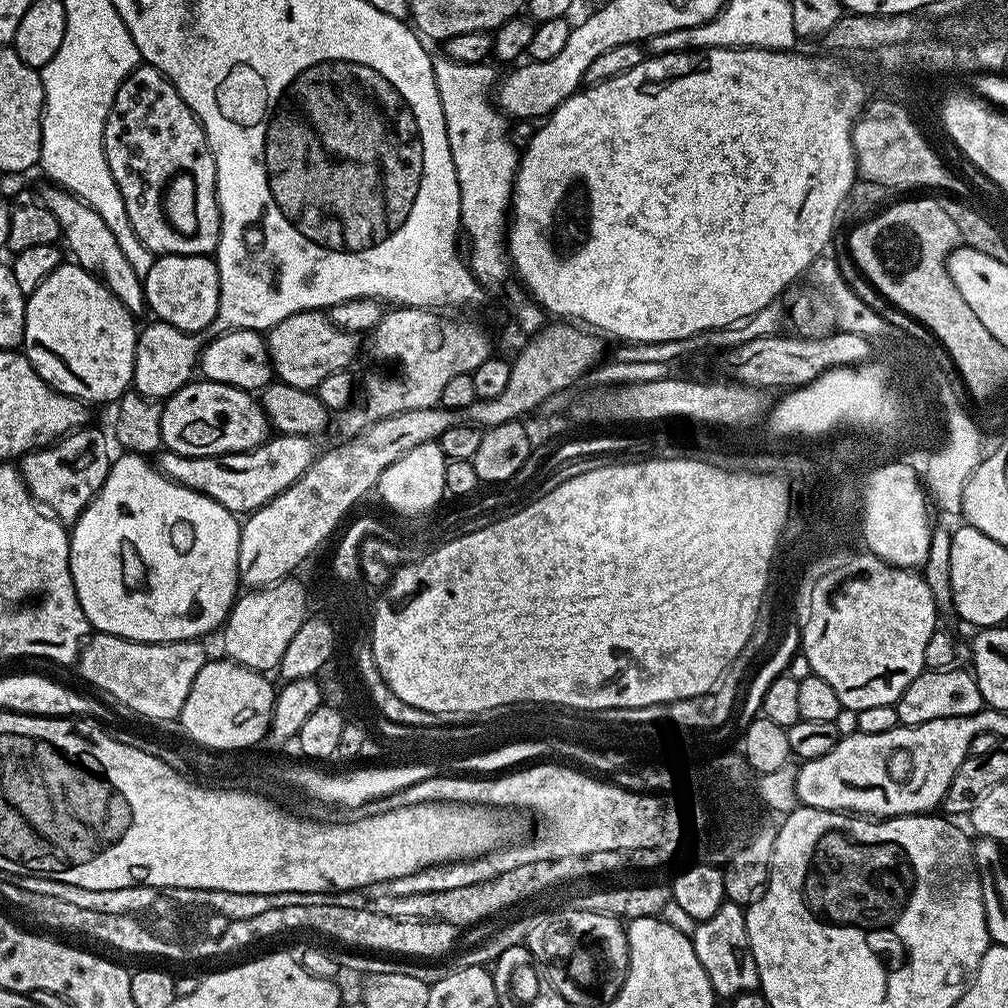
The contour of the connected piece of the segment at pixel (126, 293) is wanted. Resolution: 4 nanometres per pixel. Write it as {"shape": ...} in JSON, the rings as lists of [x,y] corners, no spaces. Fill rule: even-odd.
{"shape":[[[48,184],[46,186],[40,192],[41,200],[57,218],[66,248],[68,244],[68,248],[73,254],[71,256],[73,261],[106,284],[107,288],[119,298],[119,301],[132,315],[138,316],[142,310],[145,311],[143,279],[127,261],[126,254],[115,241],[114,234],[103,222],[102,216],[59,185]]]}

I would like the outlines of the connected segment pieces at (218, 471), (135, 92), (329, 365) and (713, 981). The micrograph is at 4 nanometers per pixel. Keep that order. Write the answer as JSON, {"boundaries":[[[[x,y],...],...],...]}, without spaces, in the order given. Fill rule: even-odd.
{"boundaries":[[[[276,434],[248,452],[227,452],[224,456],[183,456],[164,450],[158,468],[174,483],[214,498],[214,502],[226,506],[226,510],[251,514],[302,478],[318,455],[318,448],[312,443],[307,436]]],[[[137,66],[122,82],[118,94],[112,103],[110,114],[104,127],[104,153],[110,166],[110,174],[114,174],[114,182],[118,182],[118,190],[122,190],[122,202],[126,202],[126,214],[130,214],[130,226],[134,226],[134,234],[153,254],[162,256],[206,256],[215,253],[220,241],[220,207],[216,201],[216,163],[208,145],[204,128],[196,116],[186,106],[186,102],[178,94],[178,90],[163,76],[157,68]]],[[[323,311],[295,312],[266,333],[268,353],[272,359],[275,379],[295,388],[314,390],[326,374],[345,371],[356,356],[357,337],[346,330],[338,330]]],[[[726,902],[710,914],[710,918],[699,921],[696,929],[691,929],[690,939],[694,946],[694,954],[698,954],[698,962],[702,962],[702,970],[706,970],[706,978],[710,978],[710,986],[717,997],[731,998],[743,992],[755,992],[759,989],[758,966],[754,962],[754,954],[750,950],[750,942],[746,934],[745,909],[741,905]]]]}

